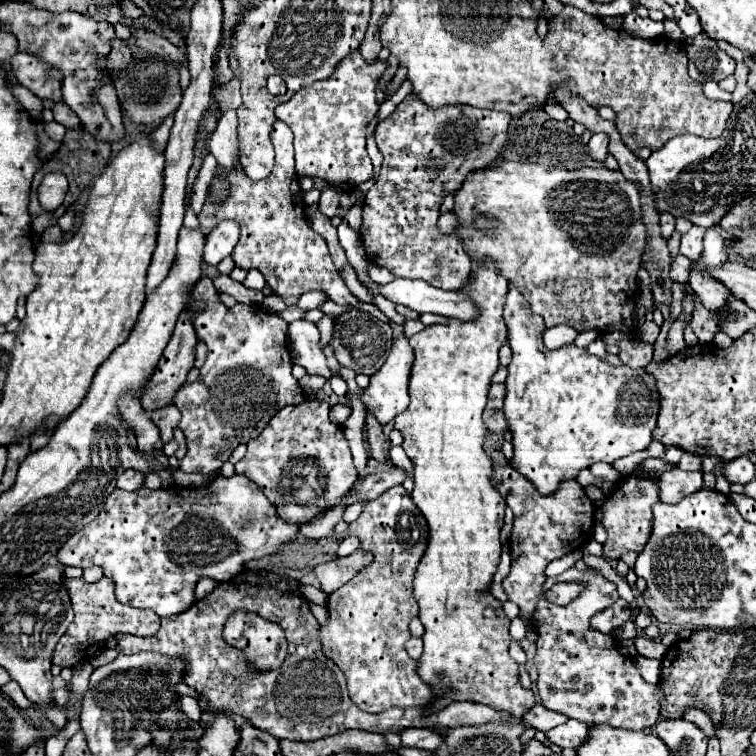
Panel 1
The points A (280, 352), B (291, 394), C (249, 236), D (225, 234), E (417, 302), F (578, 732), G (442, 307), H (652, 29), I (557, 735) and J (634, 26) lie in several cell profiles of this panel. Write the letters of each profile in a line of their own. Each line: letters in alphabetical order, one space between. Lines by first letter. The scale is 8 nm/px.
A B
C
D
E G
F I
H J

